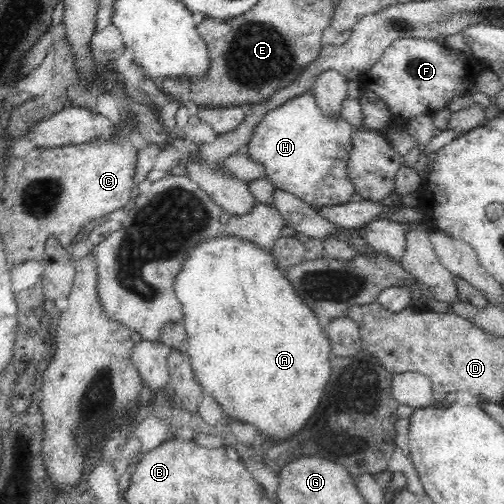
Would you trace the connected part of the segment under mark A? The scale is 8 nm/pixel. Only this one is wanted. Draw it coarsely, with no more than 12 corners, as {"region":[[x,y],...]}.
{"region":[[228,234],[176,274],[227,421],[310,420],[331,344],[271,250]]}

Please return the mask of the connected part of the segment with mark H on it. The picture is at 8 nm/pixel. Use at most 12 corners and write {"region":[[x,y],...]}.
{"region":[[305,93],[246,150],[274,190],[318,211],[353,201],[353,127]]}

